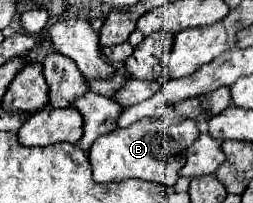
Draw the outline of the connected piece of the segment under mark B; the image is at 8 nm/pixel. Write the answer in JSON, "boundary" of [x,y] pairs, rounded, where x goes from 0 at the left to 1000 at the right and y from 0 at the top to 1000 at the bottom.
{"boundary":[[[561,586],[498,635],[451,635],[435,665],[395,665],[356,724],[348,783],[372,833],[379,901],[443,901],[482,882],[585,882],[680,921],[704,892],[704,842],[735,793],[735,744],[783,675],[791,635],[767,596],[656,606],[648,586]]]}

